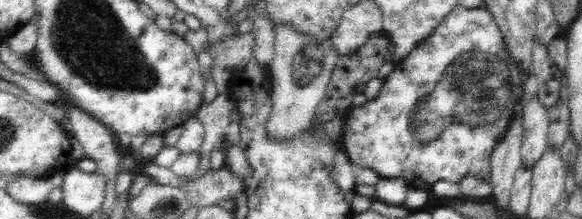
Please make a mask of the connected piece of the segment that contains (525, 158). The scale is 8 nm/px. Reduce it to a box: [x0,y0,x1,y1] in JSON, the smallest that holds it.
[520,95,549,168]

